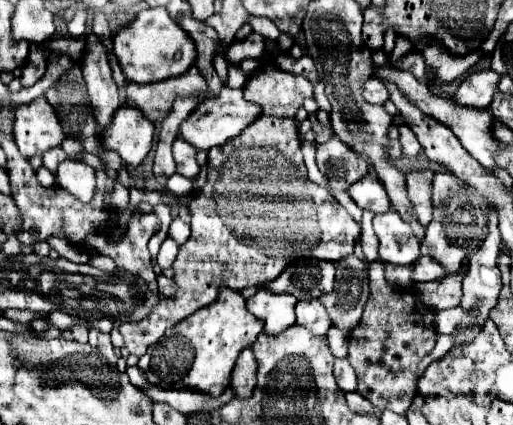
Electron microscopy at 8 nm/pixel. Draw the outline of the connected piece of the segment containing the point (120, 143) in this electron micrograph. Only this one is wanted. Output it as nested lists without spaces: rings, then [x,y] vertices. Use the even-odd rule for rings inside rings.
[[[135,105],[119,107],[109,125],[99,133],[107,151],[117,151],[127,167],[139,167],[151,149],[155,125],[143,117]]]

